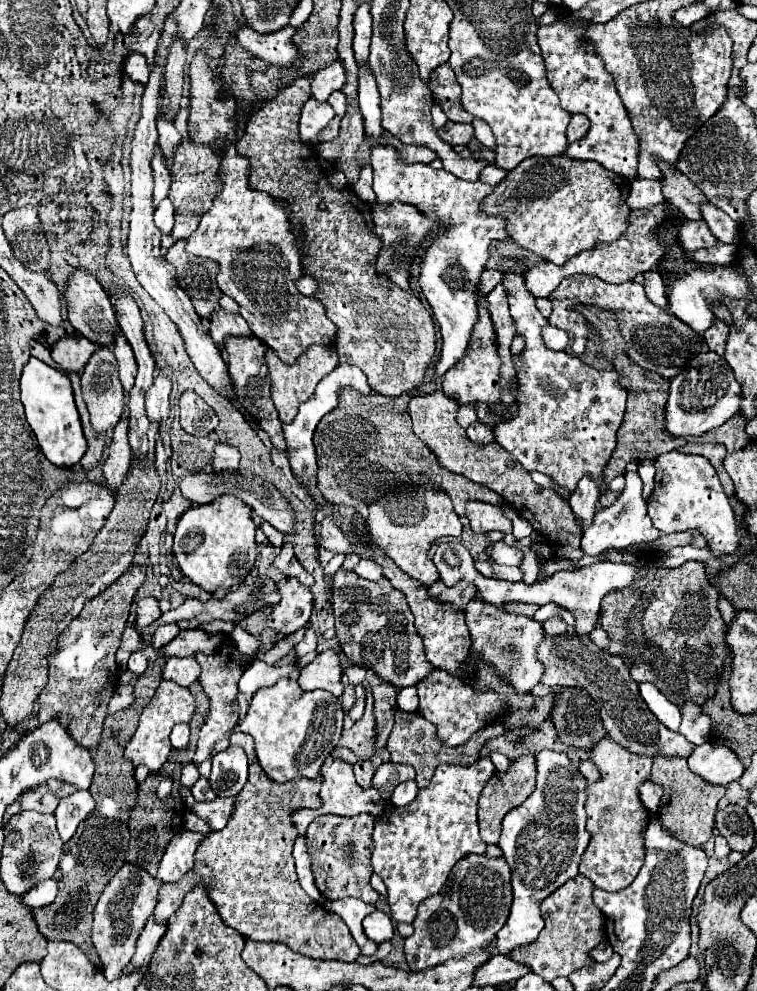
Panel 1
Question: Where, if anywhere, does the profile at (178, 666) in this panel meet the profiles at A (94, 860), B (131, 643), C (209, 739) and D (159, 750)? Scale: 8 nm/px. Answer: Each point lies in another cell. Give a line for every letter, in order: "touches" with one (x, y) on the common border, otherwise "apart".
A: touches (160, 671)
B: apart
C: touches (199, 666)
D: touches (175, 682)

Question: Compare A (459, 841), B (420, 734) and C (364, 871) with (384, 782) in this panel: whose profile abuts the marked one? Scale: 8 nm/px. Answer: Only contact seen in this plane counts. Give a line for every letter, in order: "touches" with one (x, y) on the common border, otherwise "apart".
A: touches (380, 794)
B: touches (407, 764)
C: apart

